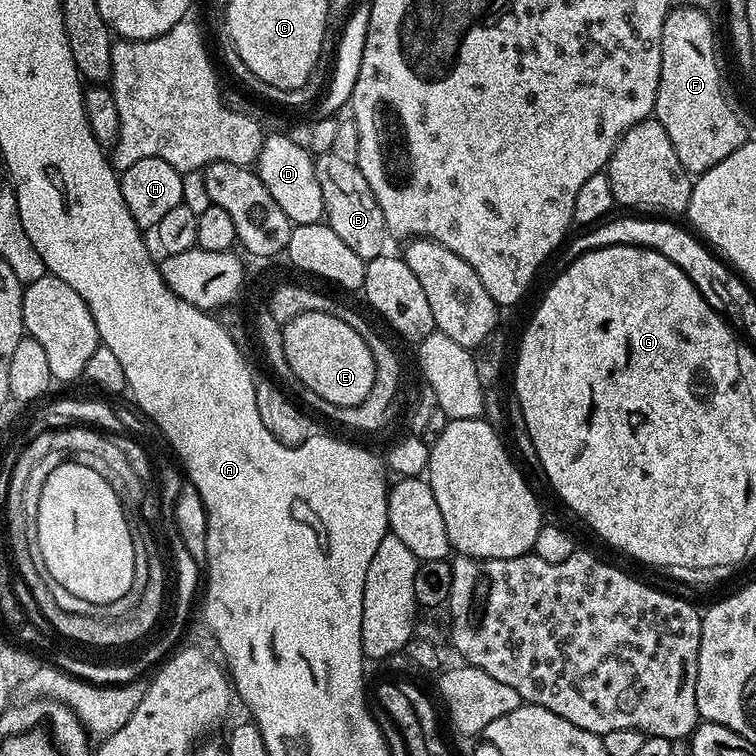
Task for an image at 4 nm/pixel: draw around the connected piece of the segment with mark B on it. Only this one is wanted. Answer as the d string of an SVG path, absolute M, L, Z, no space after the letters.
M322 152L315 157L318 182L322 186L322 202L324 203L324 220L358 254L364 261L373 260L385 255L384 239L389 239L390 233L382 206L378 206L378 198L374 198L374 190L370 190L370 182L362 174L358 165L345 162L338 154Z

